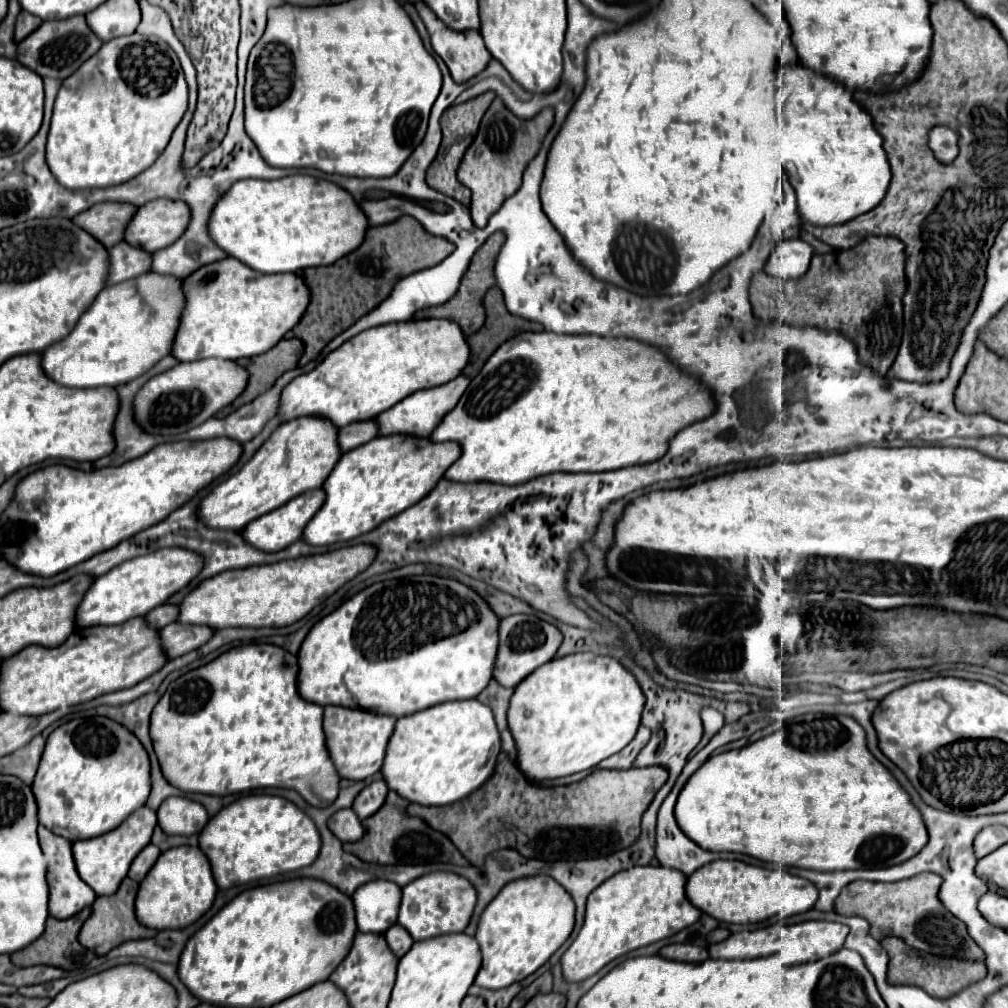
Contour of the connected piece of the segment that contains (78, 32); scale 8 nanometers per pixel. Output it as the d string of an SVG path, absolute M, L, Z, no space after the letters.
M71 16L69 20L49 20L17 44L17 62L21 62L43 78L65 80L87 58L91 58L101 48L101 44L103 42L97 40L97 36L93 36L89 26L85 24L85 16Z

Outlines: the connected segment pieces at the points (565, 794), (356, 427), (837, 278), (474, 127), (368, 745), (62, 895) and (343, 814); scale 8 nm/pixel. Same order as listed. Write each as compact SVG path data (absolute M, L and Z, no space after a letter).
M505 752L497 758L497 772L481 786L481 790L473 792L461 802L451 806L419 806L409 804L407 812L411 816L423 818L431 828L447 834L451 842L459 848L459 852L477 868L483 866L485 858L491 852L513 848L525 858L545 858L545 860L587 860L587 858L603 858L613 852L629 848L641 834L641 816L649 808L657 790L667 782L667 770L661 766L649 768L629 768L629 770L593 770L581 782L573 782L569 786L537 786L525 780L521 770L509 760Z
M365 420L365 422L357 422L357 424L349 424L349 426L341 428L339 436L337 436L341 454L345 454L361 444L367 444L369 440L375 438L375 432L377 432L377 426L373 424L373 420Z
M867 236L849 250L837 250L825 256L815 254L803 282L783 282L781 292L769 290L769 276L759 272L751 280L751 306L761 322L781 320L793 326L815 326L837 330L859 342L859 362L871 366L875 374L885 376L897 358L903 330L901 298L907 288L905 246L891 236Z
M487 92L483 96L477 96L465 104L459 104L459 106L453 106L453 108L447 108L447 112L441 116L441 130L443 130L443 142L441 142L441 148L439 148L439 154L437 158L433 160L433 164L429 166L427 170L427 184L445 194L445 196L451 196L455 200L459 200L463 206L469 206L471 202L471 192L469 188L461 186L459 180L457 180L457 168L467 152L467 148L471 146L473 142L473 136L477 136L477 130L479 130L479 124L481 124L481 118L483 114L487 112L489 104L493 102L495 98L495 92Z
M325 706L323 728L327 736L327 748L339 776L347 780L365 780L377 774L383 766L387 744L395 730L395 722L397 718L387 714L373 714L367 710L345 706Z
M39 826L39 844L43 848L43 854L47 858L47 880L49 880L49 914L53 918L71 918L73 914L81 912L85 906L91 906L97 894L93 888L89 888L77 874L75 862L71 856L71 842L53 834L45 826Z
M347 808L347 810L337 810L329 822L327 822L329 830L341 840L341 842L357 842L363 838L365 830L361 826L361 820L357 818L357 814Z

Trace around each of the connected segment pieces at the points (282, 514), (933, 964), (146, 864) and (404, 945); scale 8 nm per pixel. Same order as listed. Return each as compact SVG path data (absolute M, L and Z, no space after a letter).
M307 490L299 496L295 496L293 500L289 500L287 504L283 504L281 508L253 520L241 534L245 538L245 542L249 542L253 548L261 550L261 552L279 552L291 544L295 544L301 534L303 534L303 528L307 526L307 522L315 516L315 512L323 506L325 498L323 498L323 490Z
M883 938L883 948L889 952L889 984L915 984L923 988L929 996L935 998L949 998L963 988L983 980L987 976L987 968L983 962L967 962L967 960L953 960L953 958L935 958L929 954L917 954L917 950L909 948L901 938Z
M149 844L149 846L137 856L137 860L133 860L133 864L131 864L131 868L129 868L129 878L141 882L141 880L147 876L147 872L153 868L153 864L157 862L159 854L161 854L161 850L159 850L155 844Z
M395 924L393 928L389 928L385 932L385 940L389 944L389 948L393 950L393 954L397 958L405 956L409 952L409 948L413 946L413 938L409 936L409 932L405 932L405 928L401 928L399 924Z

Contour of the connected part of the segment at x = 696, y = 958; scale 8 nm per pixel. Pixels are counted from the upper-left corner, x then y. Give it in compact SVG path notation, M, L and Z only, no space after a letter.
M667 944L659 950L663 958L679 960L679 962L705 962L709 958L707 948L695 944Z

